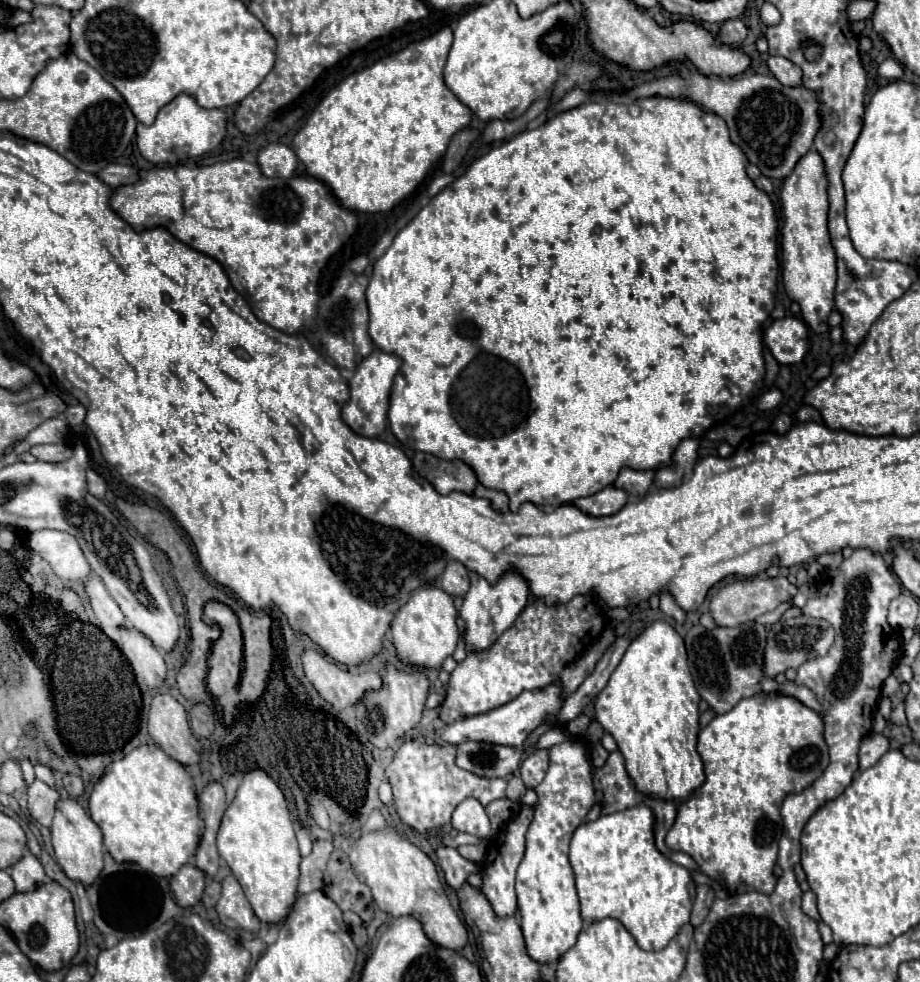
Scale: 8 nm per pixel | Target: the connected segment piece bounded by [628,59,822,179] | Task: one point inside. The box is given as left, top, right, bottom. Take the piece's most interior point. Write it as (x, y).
(774, 125)

